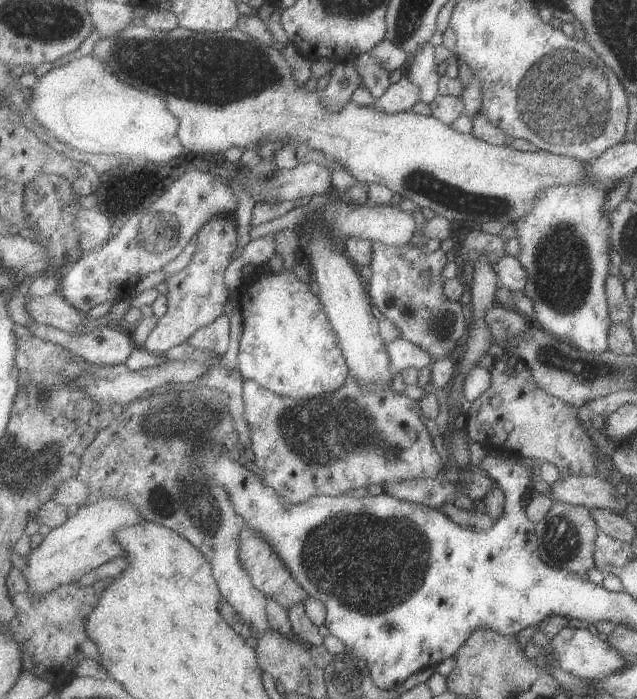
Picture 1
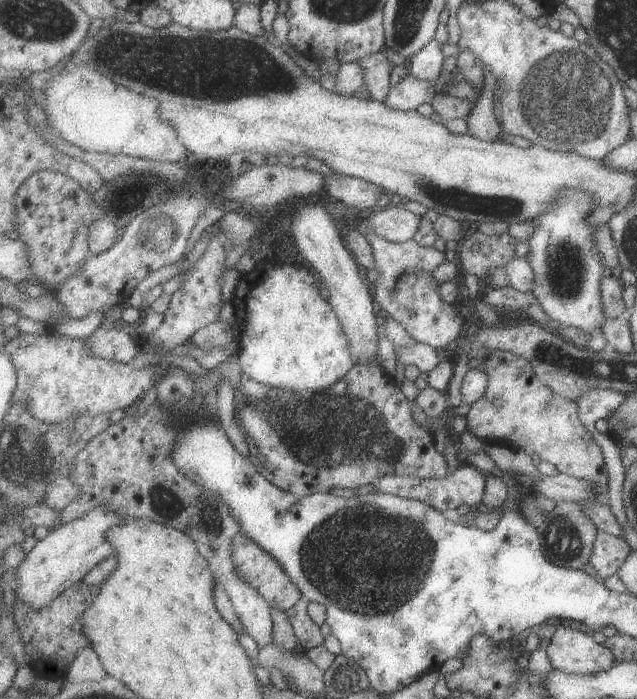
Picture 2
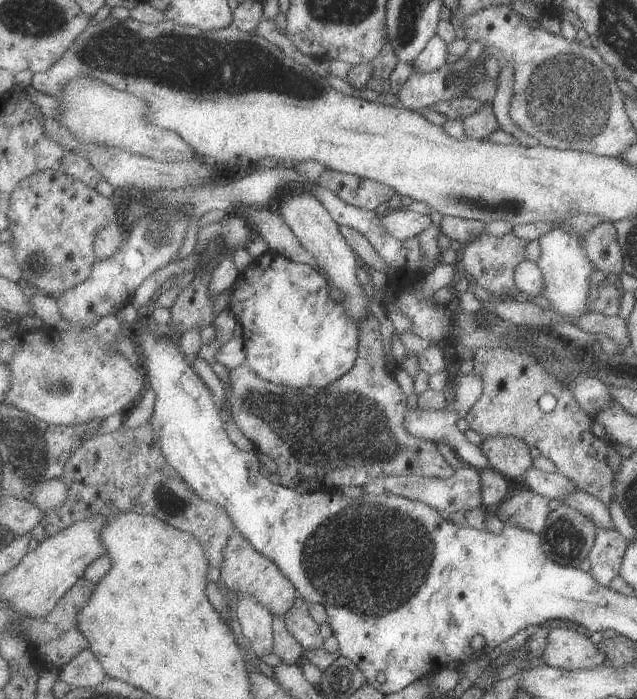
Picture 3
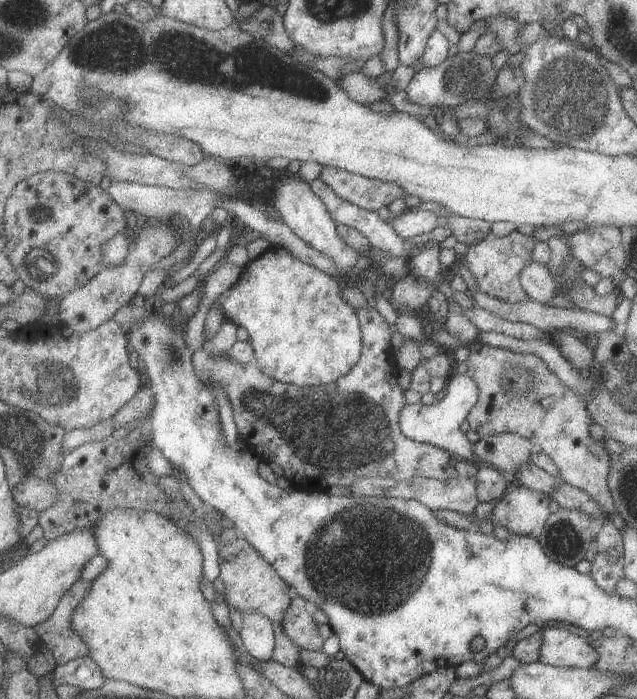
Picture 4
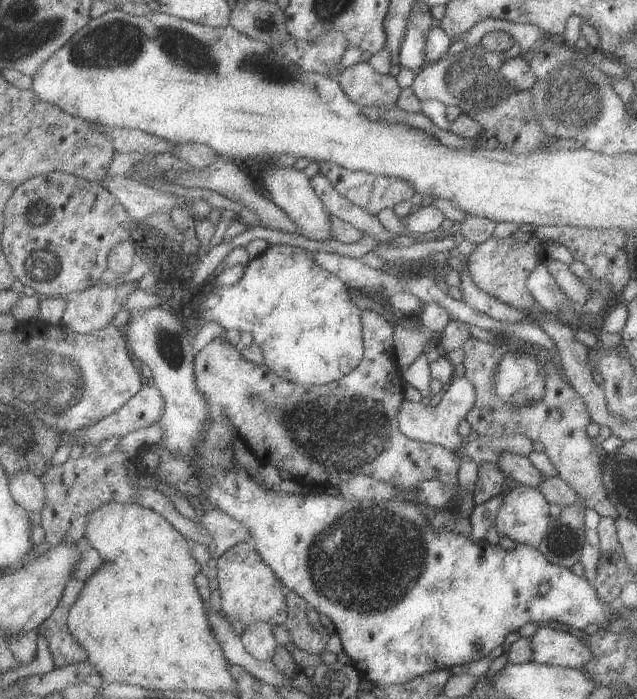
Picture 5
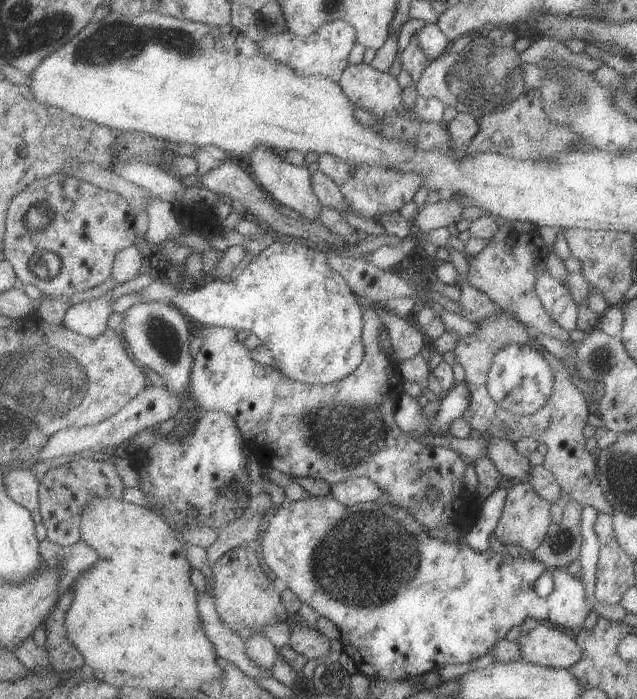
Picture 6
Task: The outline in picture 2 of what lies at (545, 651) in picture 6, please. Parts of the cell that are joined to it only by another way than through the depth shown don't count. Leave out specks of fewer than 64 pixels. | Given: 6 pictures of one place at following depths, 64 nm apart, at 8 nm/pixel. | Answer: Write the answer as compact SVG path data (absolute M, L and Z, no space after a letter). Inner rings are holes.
M559 626L547 642L548 666L566 674L595 675L617 663L589 634Z

